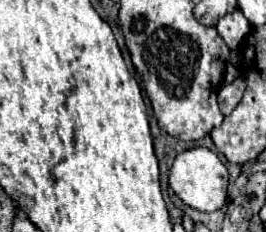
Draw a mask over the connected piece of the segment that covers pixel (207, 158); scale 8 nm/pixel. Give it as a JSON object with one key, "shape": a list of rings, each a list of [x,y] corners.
{"shape":[[[198,146],[186,152],[180,152],[172,164],[170,170],[170,188],[176,192],[176,196],[184,202],[190,204],[192,208],[200,212],[216,212],[220,210],[226,200],[228,200],[228,170],[222,164],[222,160],[208,148]]]}

